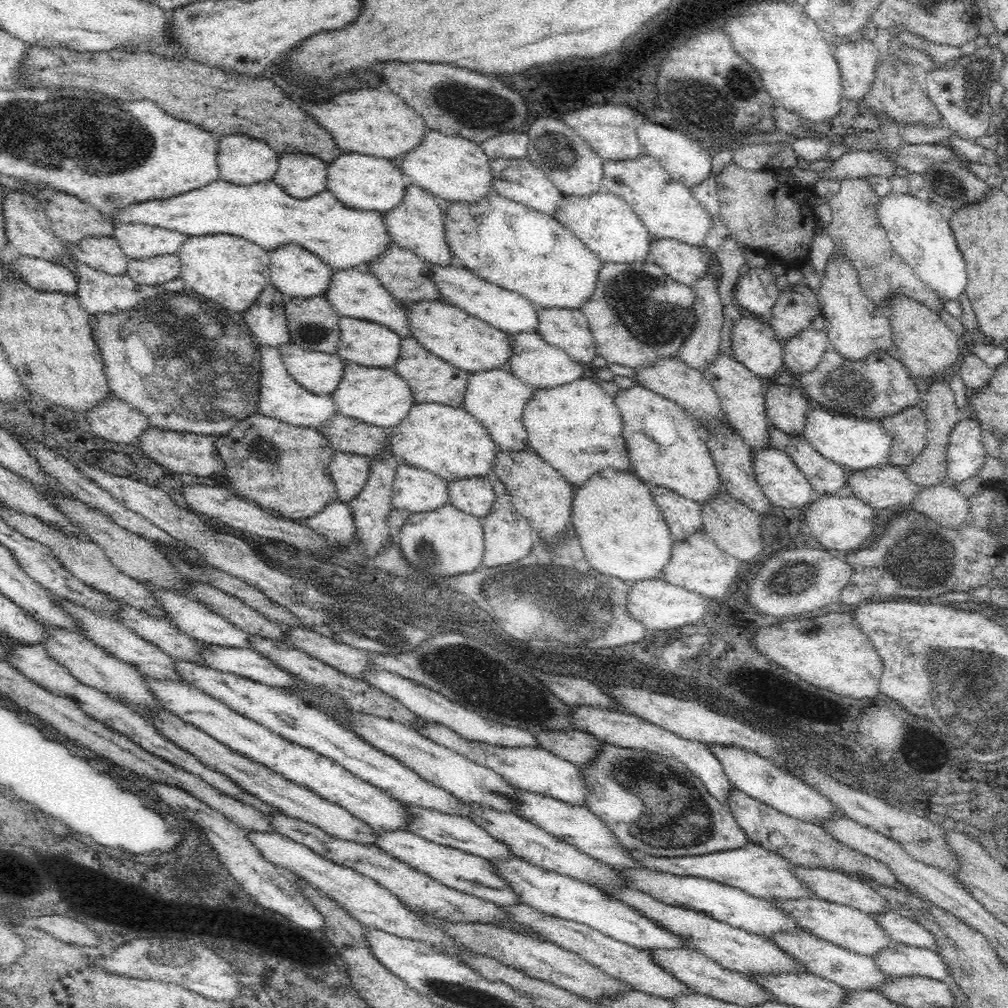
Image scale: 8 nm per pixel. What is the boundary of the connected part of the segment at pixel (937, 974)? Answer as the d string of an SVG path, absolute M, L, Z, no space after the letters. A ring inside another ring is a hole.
M893 943L892 948L876 954L874 961L885 974L893 978L920 976L945 982L953 977L951 968L938 951Z

